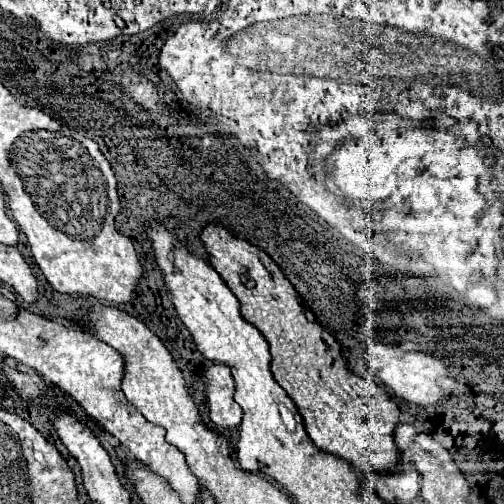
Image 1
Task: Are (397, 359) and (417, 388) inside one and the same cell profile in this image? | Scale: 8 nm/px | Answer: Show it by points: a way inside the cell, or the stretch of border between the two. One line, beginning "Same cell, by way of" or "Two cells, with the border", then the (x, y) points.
Same cell, by way of (410, 376)

